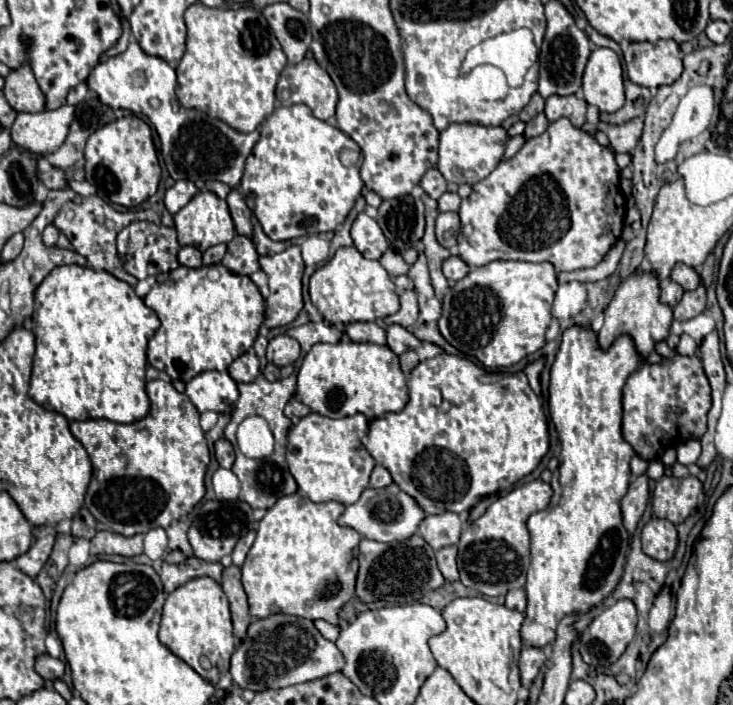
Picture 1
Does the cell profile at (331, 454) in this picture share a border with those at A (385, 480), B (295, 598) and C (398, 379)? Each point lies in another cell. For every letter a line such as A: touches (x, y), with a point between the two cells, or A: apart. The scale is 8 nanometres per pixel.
A: touches (370, 474)
B: touches (321, 502)
C: touches (340, 417)

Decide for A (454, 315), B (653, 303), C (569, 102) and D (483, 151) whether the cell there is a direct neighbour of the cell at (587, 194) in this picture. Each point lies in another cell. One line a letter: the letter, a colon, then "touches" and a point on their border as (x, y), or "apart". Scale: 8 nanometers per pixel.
A: touches (517, 260)
B: apart
C: touches (569, 121)
D: touches (487, 174)

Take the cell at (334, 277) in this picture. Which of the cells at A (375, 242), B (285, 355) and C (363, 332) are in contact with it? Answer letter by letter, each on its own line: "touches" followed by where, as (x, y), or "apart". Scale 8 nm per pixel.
A: touches (364, 255)
B: apart
C: touches (359, 321)

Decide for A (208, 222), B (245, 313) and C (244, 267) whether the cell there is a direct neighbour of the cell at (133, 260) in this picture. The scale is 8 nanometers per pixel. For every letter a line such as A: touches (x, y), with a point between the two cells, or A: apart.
A: touches (176, 235)
B: touches (167, 271)
C: apart

